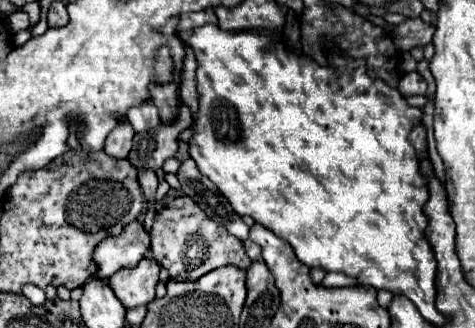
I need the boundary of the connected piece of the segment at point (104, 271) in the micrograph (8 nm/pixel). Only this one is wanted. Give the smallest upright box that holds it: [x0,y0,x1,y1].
[93,223,151,279]

